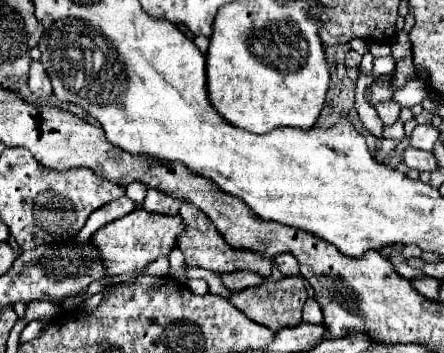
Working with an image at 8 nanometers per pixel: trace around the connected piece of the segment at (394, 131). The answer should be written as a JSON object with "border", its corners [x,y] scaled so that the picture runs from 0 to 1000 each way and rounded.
{"border":[[[890,346],[885,357],[867,357],[867,363],[863,363],[863,391],[881,391],[881,397],[903,402],[903,397],[912,391],[912,374],[908,374],[908,346]]]}

